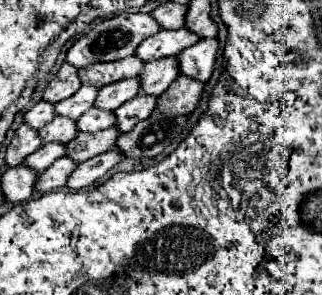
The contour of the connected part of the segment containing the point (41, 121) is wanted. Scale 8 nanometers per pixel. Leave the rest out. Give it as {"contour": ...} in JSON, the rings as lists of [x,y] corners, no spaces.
{"contour":[[[36,102],[24,112],[24,124],[28,124],[34,130],[40,130],[54,118],[54,104],[50,102]]]}

